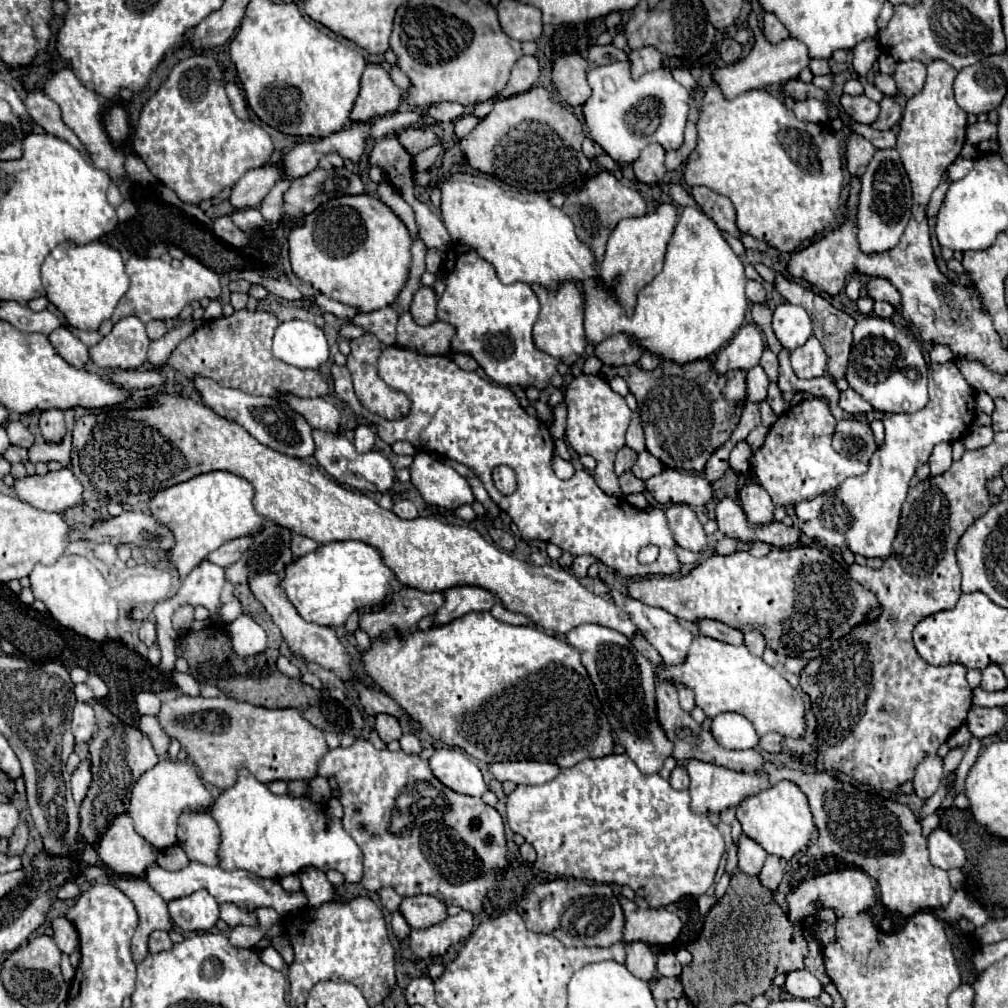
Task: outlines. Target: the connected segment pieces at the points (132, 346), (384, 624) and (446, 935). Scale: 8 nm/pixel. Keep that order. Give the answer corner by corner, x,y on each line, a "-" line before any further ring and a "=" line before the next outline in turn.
135,316
119,320
111,334
107,334
97,346
89,348
91,360
99,368
111,370
135,370
145,362
149,338
145,334
145,324
=
401,588
391,594
389,604
371,614
363,614
359,626
371,638
383,638
389,628
417,630
423,616
437,612
445,602
443,592
421,592
415,588
=
463,910
457,916
445,918
441,924
435,924
423,930
411,930
409,944
413,954
423,960
443,956
451,944
471,934
473,930
471,916
473,916
471,912

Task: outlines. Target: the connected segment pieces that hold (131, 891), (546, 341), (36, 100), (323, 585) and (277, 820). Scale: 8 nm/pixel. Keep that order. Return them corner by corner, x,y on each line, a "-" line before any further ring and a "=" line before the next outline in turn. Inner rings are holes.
145,878
113,880
113,884
125,896
129,896
137,908
139,926
135,930
131,950
133,950
135,962
141,962
149,954
149,948
147,948
149,934
155,930
165,930
165,932
171,930
171,918
167,912
167,904
165,904
165,900
161,900
161,896
157,896
157,892
153,892
149,888
=
537,284
531,286
533,292
539,298
541,304
541,312
539,312
539,320
533,326
533,340
535,346
557,358
563,364
575,364
577,358
585,352
585,334
583,334
583,298
577,286
563,286
559,292
549,292
=
43,92
29,94
25,100
25,106
27,106
31,120
37,122
47,134
73,144
77,150
83,148
81,142
77,140
77,136
65,126
63,118
61,118
61,108
53,100
49,100
=
345,540
321,544
317,550
293,560
285,568
279,586
303,620
337,628
347,622
355,608
383,602
391,578
391,570
383,564
379,552
373,546
=
239,768
235,786
227,788
211,806
211,816
221,830
219,866
225,870
247,870
261,878
281,880
289,874
315,866
337,870
345,882
359,882
363,874
363,852
345,832
341,818
331,818
321,802
309,796
273,794
247,768

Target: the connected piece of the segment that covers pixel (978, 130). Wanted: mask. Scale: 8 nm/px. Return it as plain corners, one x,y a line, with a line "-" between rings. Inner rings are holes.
977,122
973,126
967,128
967,142
971,144
979,144
981,140
987,140
987,138
997,138
997,124
993,122

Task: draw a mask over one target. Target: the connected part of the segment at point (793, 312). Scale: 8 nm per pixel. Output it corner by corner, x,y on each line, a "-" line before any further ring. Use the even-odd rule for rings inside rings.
783,302
773,310
773,332
783,348
795,350
809,340
811,318
801,306

